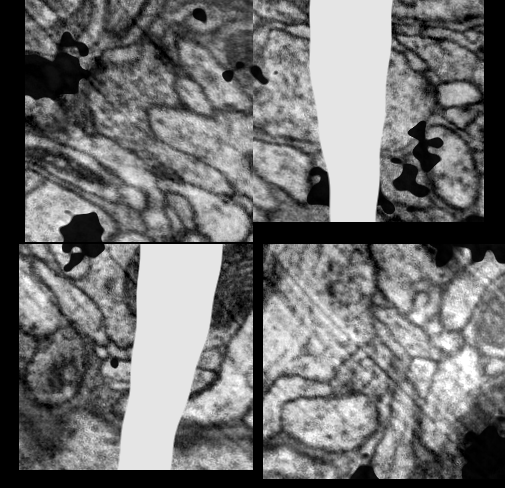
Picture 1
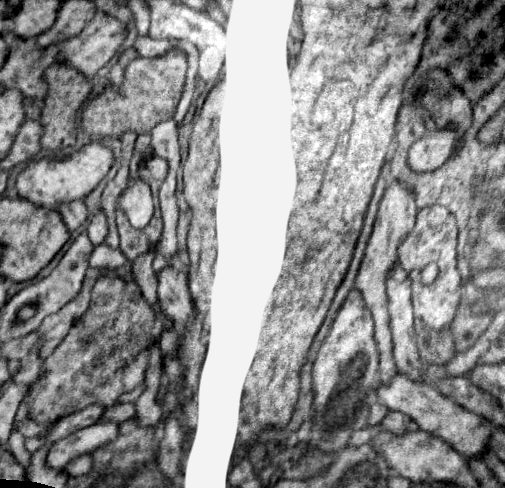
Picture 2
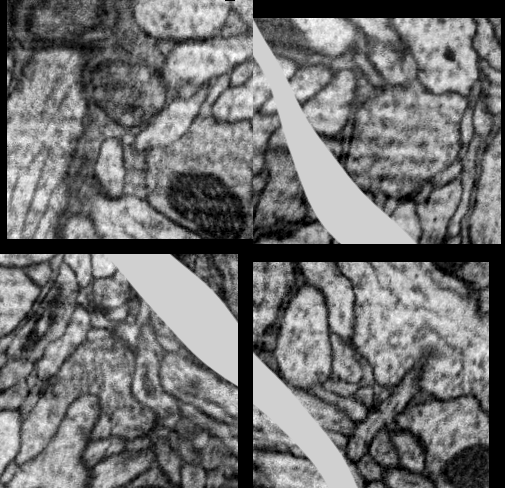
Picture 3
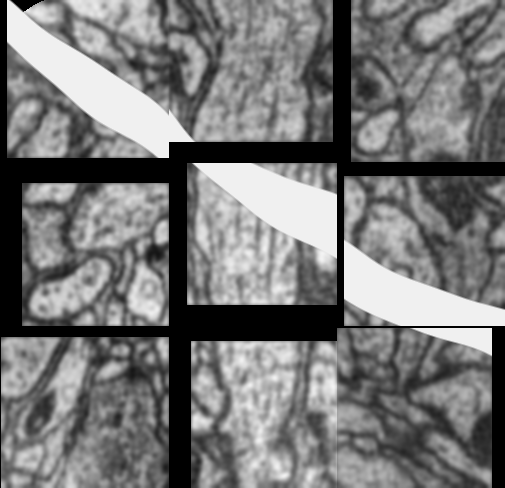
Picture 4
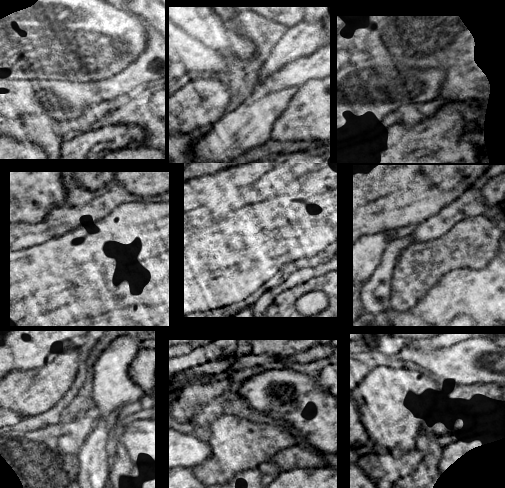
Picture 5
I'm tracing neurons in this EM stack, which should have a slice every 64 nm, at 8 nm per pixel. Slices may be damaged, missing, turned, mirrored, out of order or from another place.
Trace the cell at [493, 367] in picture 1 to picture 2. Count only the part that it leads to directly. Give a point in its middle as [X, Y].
[399, 486]

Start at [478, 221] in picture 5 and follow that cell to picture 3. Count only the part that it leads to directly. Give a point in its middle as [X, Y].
[105, 369]

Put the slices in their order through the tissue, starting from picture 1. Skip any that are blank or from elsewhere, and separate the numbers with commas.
1, 3, 4, 2, 5

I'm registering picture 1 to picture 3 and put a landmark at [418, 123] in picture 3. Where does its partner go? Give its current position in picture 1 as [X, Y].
[289, 75]

